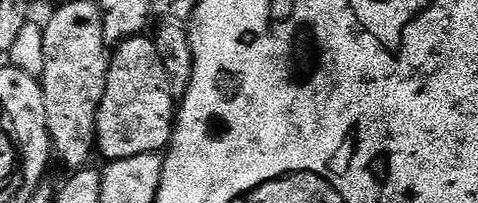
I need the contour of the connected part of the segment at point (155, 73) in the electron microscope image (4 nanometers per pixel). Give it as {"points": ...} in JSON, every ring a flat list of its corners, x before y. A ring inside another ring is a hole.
{"points":[[140,36,118,43,109,58,107,87,97,116,98,153,116,162,129,156,166,151,176,117,177,102,171,97,165,64,161,64,161,56,157,56,154,41]]}

